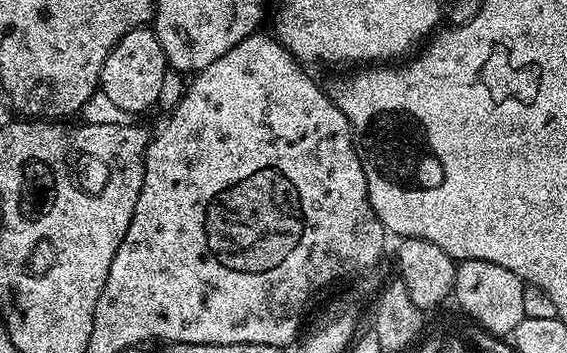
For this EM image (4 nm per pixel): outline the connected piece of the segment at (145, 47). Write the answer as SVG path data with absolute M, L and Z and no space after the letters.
M155 29L131 30L114 46L110 56L106 56L98 90L113 102L121 115L140 114L159 100L167 74L170 74L170 67Z

